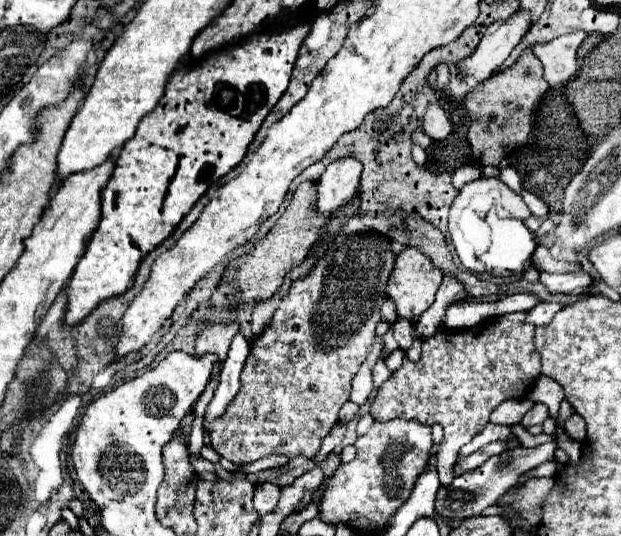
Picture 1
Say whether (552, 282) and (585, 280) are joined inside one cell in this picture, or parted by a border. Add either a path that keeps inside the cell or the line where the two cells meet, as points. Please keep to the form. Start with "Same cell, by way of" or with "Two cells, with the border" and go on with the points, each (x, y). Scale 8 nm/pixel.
Same cell, by way of (569, 281)

